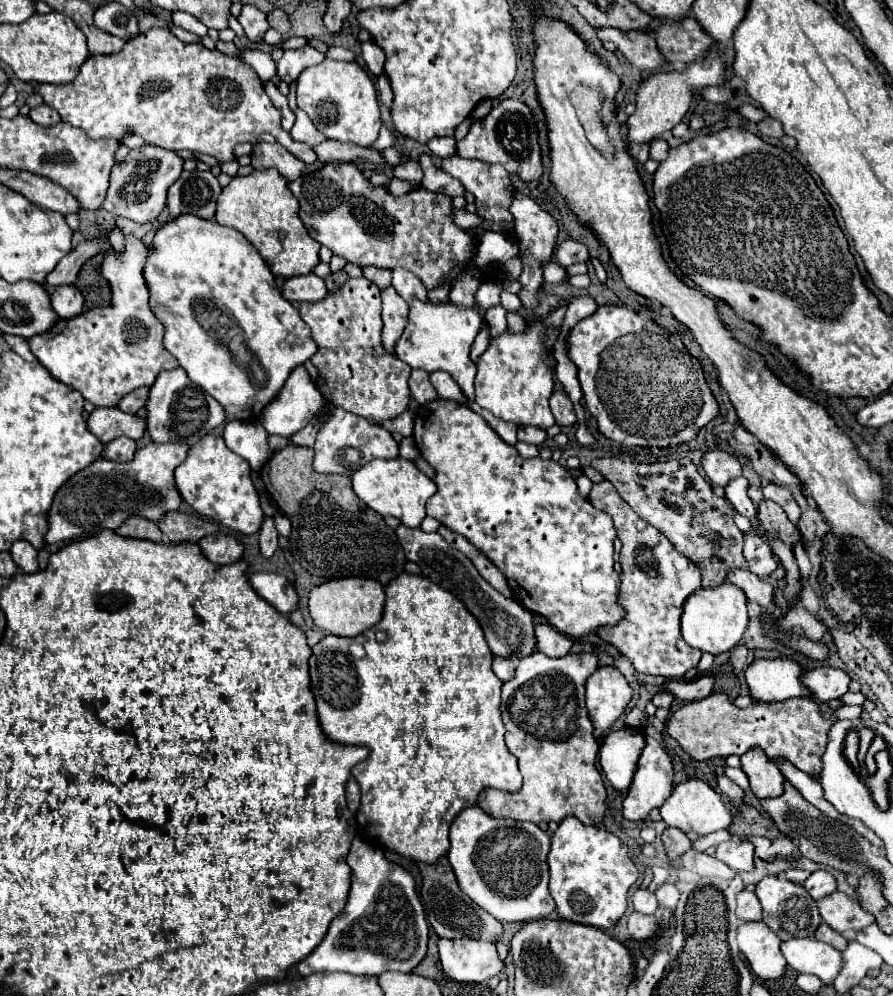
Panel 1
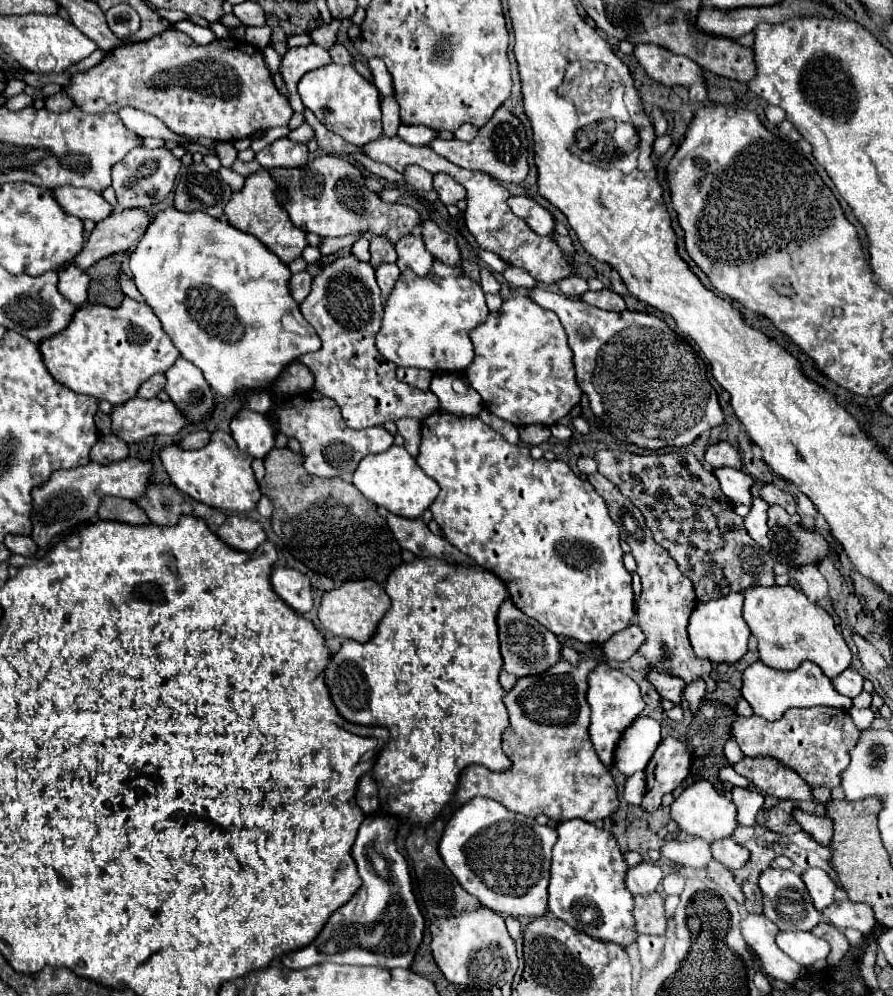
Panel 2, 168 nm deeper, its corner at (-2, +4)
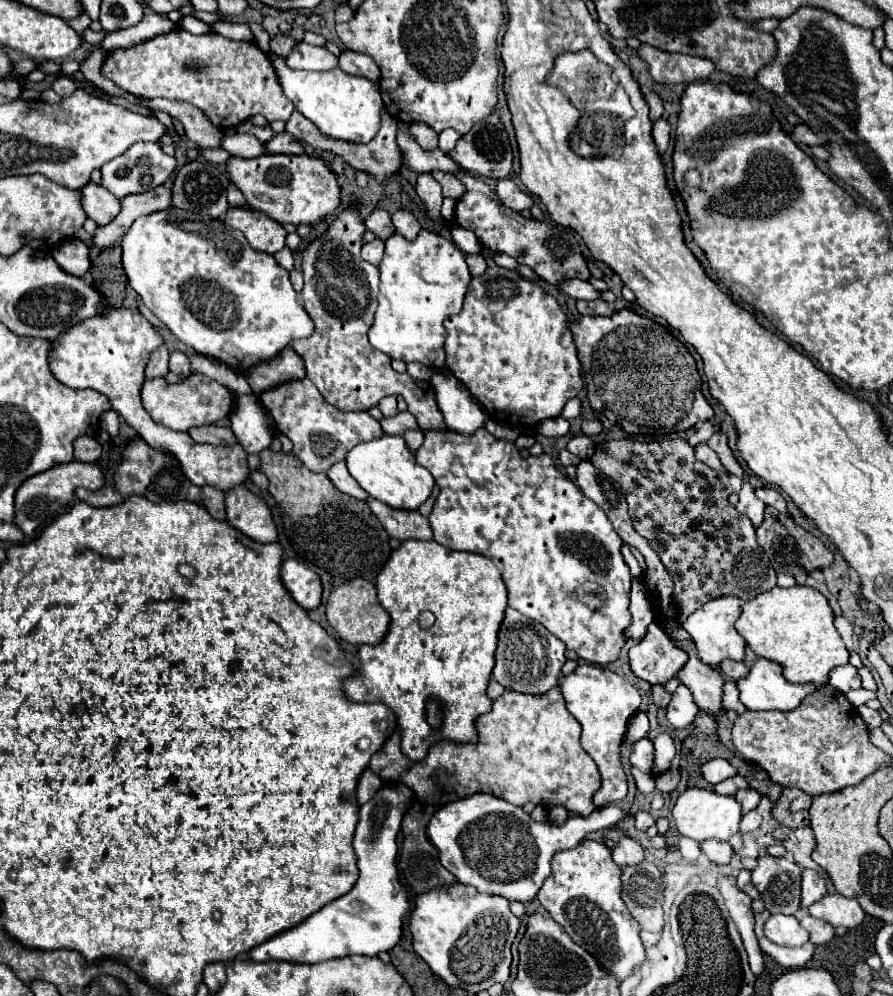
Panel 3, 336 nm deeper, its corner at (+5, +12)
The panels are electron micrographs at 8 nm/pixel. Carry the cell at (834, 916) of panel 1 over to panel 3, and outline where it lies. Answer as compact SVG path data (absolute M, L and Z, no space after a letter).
M825 895L821 901L813 903L809 907L811 915L817 917L817 919L823 919L827 923L831 923L833 927L857 927L863 917L865 917L865 911L861 909L861 905L853 899L847 899L847 897L841 897L841 895Z

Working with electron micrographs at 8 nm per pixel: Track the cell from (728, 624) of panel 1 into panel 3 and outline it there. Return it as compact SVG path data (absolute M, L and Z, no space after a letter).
M723 595L721 599L711 599L689 615L689 619L683 621L683 629L691 635L697 647L697 657L707 663L707 665L719 665L723 659L733 659L733 661L743 661L743 651L745 651L745 639L741 637L739 631L735 631L735 621L739 619L741 613L741 601L733 595Z

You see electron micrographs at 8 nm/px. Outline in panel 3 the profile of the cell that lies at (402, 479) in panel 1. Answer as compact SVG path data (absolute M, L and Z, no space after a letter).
M383 435L375 441L353 447L347 455L347 469L359 487L373 499L395 509L419 509L435 485L431 473L415 461L415 455L407 449L405 439L399 435Z

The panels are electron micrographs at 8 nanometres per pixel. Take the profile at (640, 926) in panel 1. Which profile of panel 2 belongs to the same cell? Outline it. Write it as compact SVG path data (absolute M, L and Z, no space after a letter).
M660 893L636 895L634 897L634 919L636 919L638 933L664 935L666 933L664 897Z

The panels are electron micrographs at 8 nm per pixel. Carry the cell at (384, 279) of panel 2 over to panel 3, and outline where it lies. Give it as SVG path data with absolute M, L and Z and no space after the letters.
M375 239L375 241L367 243L367 245L363 245L363 249L361 249L361 257L363 257L367 263L379 267L381 257L383 257L383 243L381 243L379 239Z

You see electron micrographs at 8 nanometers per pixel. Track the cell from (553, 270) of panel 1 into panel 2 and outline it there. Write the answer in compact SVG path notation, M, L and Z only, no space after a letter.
M574 275L574 277L558 281L558 289L566 297L580 297L580 295L584 295L588 291L588 283L584 279L580 279L580 277Z

